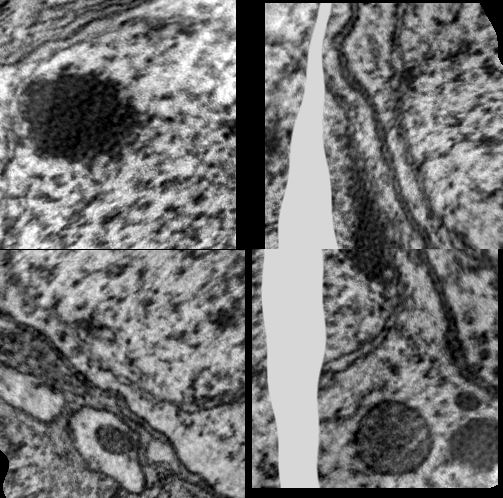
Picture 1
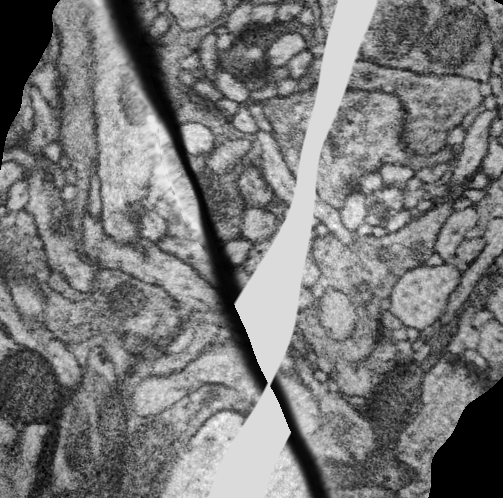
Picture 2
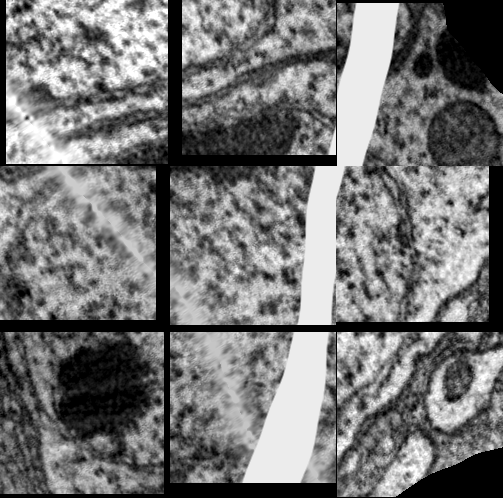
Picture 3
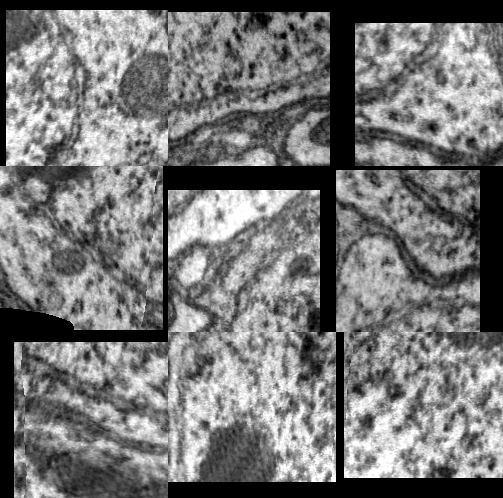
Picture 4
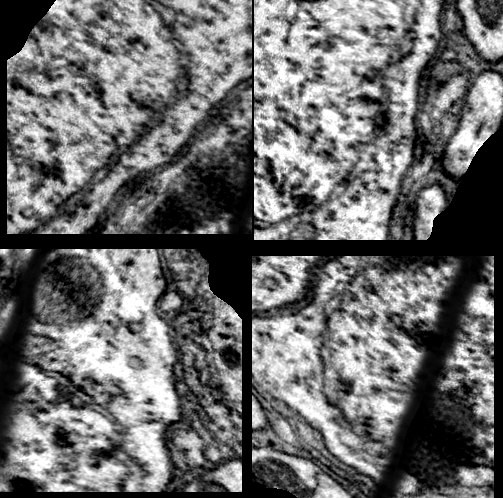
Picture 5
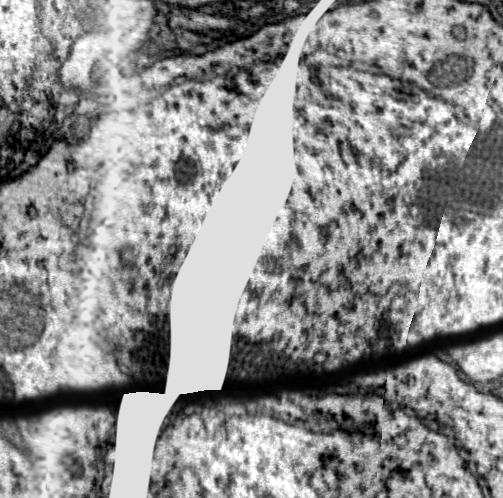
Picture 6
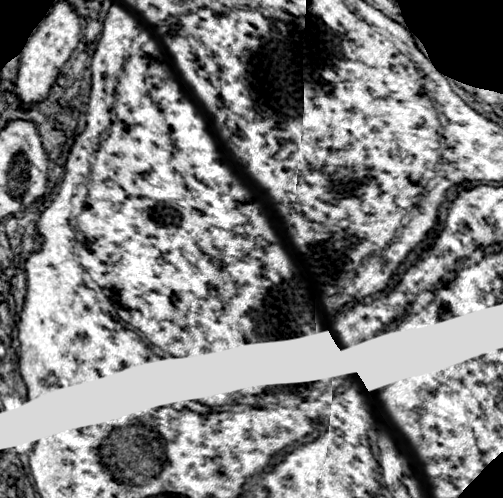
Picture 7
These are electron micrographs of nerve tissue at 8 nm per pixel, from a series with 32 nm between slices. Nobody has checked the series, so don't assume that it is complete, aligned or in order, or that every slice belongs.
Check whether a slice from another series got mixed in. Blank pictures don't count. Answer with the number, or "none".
2

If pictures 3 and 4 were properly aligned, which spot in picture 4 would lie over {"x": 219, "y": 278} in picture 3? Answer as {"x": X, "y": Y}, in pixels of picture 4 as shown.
{"x": 377, "y": 411}

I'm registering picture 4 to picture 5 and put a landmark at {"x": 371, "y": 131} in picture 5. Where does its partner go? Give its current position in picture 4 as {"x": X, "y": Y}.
{"x": 184, "y": 104}

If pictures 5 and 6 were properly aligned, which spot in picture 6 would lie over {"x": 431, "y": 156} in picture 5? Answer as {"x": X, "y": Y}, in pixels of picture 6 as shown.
{"x": 276, "y": 5}

